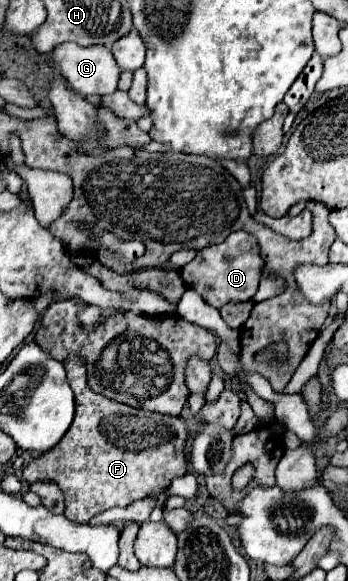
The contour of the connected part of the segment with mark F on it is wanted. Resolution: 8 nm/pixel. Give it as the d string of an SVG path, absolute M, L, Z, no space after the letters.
M78 355L70 357L64 365L76 397L74 421L58 445L24 469L24 479L28 483L56 483L64 493L68 519L88 523L106 509L128 507L152 491L168 487L174 477L188 471L184 453L188 427L182 417L136 409L96 395L86 383L86 369Z

